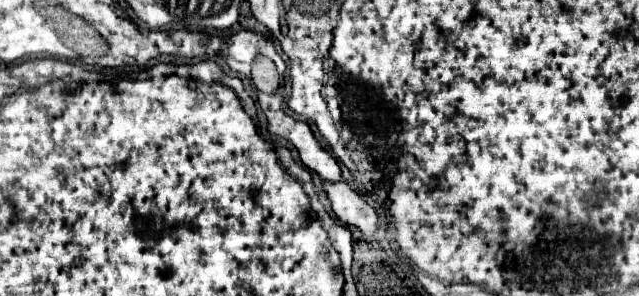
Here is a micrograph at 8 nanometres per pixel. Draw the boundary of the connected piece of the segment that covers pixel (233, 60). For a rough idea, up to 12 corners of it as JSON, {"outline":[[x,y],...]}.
{"outline":[[251,31],[227,37],[225,63],[245,77],[259,55],[269,57],[279,73],[285,61],[273,41]]}

